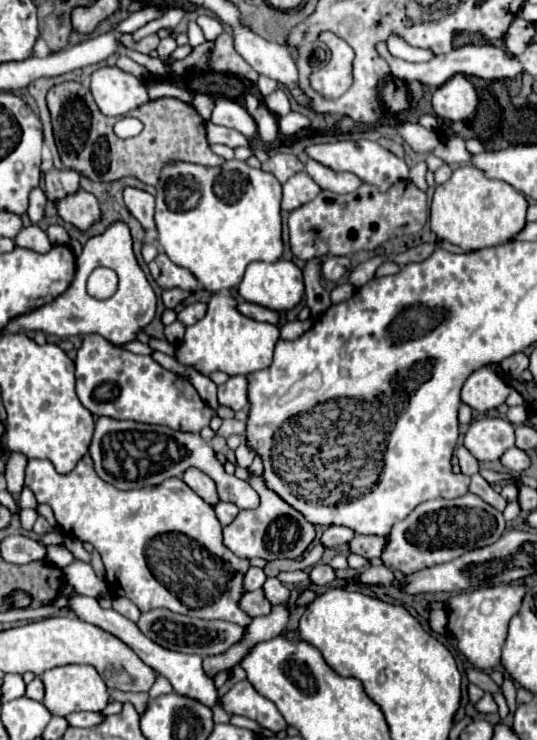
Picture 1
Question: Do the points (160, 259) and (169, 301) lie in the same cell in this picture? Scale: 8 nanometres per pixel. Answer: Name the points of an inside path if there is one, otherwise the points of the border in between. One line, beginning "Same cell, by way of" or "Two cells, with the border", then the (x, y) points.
Two cells, with the border (163, 289), (182, 288), (187, 289), (192, 293)

